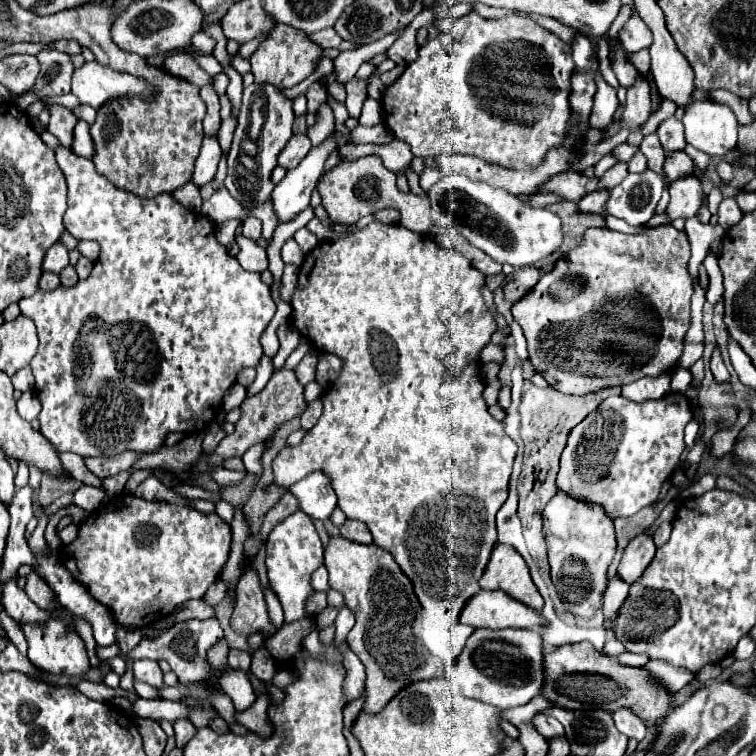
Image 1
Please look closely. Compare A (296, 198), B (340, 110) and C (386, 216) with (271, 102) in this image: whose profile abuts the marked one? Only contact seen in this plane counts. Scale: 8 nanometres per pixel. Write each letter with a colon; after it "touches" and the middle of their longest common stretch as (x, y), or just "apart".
A: touches (271, 192)
B: apart
C: apart

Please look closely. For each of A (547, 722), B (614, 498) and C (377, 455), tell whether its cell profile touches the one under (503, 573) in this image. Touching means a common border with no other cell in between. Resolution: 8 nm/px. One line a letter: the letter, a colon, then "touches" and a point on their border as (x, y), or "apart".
A: apart
B: apart
C: touches (485, 567)

